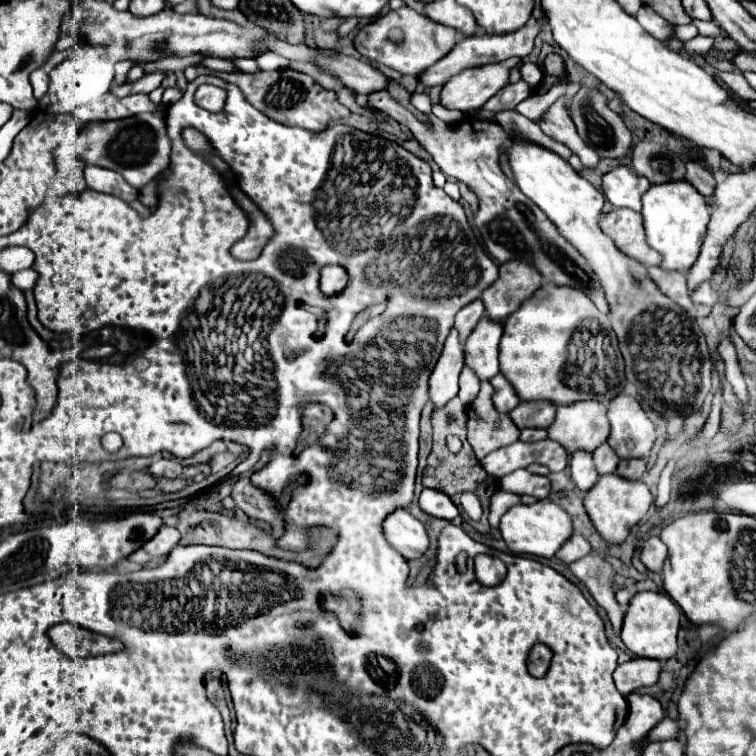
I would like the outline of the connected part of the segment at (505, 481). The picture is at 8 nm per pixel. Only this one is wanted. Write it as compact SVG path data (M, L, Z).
M518 469L500 479L500 489L516 495L532 495L536 499L546 499L550 495L550 479L534 475L526 469Z

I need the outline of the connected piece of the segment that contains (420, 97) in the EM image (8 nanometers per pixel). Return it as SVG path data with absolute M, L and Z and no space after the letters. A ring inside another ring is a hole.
M414 93L411 98L411 103L415 108L425 114L431 113L432 102L427 93Z

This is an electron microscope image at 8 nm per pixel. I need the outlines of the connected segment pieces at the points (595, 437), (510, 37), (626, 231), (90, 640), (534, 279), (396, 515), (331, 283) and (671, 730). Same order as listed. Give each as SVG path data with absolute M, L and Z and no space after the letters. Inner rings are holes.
M578 401L572 405L558 405L556 419L548 427L548 437L558 441L570 455L578 449L594 451L608 439L608 435L610 435L610 423L606 417L606 405L600 401Z
M530 21L528 25L524 25L522 29L514 31L514 33L504 33L504 35L490 35L490 33L478 33L474 37L464 37L462 41L456 43L456 47L438 63L434 63L430 69L426 69L422 75L420 75L420 81L426 85L426 87L434 87L434 85L444 85L450 77L458 75L460 71L464 69L470 69L470 67L482 67L482 65L490 65L490 63L498 63L498 61L504 61L508 57L526 57L532 47L534 47L534 39L536 35L544 29L546 21Z
M614 209L602 219L602 231L616 243L616 247L640 261L642 265L660 265L660 255L646 243L646 233L642 231L642 213L630 209Z
M58 623L50 627L48 637L54 647L70 657L92 657L102 655L104 649L114 649L112 643L120 643L120 639L112 639L100 633L92 633L72 623Z
M518 259L502 263L498 271L500 277L482 293L482 301L486 313L500 321L514 313L522 301L526 301L542 285L542 275L538 275L536 267Z
M406 509L394 511L386 517L384 535L386 541L408 561L420 559L430 547L430 539L424 525Z
M330 265L320 269L320 291L328 297L338 295L348 283L348 273L340 265Z
M662 719L652 731L650 731L650 737L654 739L654 741L666 741L666 739L676 739L678 737L678 733L680 733L680 729L678 729L678 723L674 721L674 719Z

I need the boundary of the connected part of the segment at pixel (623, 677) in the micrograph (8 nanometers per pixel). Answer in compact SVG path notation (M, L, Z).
M632 659L632 661L622 663L622 665L616 667L614 685L626 697L628 693L632 693L638 687L646 687L646 685L658 683L660 669L662 669L660 661L654 661L654 659Z

